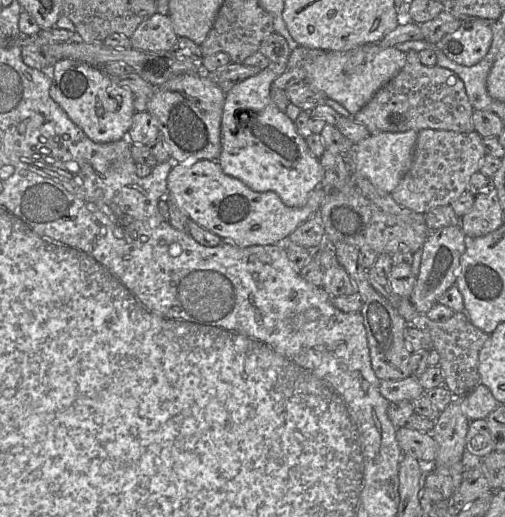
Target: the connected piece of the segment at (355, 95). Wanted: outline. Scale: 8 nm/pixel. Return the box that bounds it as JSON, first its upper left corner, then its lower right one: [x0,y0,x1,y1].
[304,43,407,115]

